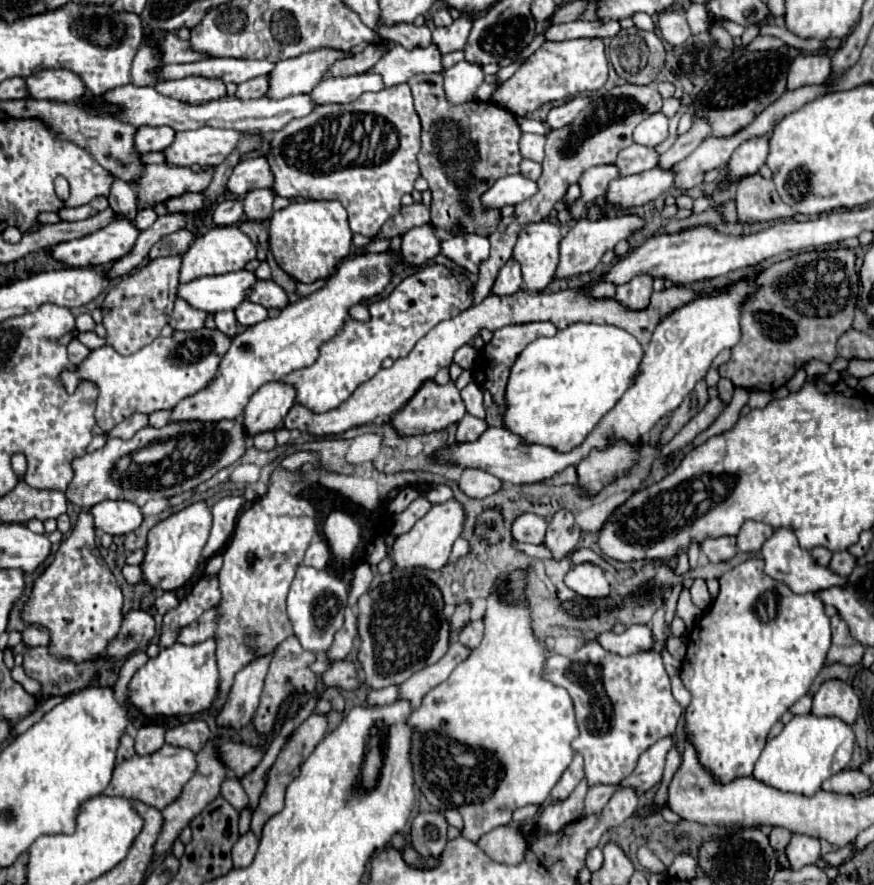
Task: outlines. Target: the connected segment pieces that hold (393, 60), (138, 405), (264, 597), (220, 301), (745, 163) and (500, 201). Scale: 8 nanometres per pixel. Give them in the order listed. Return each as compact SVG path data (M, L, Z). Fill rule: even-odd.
M394 44L368 72L380 74L384 80L384 86L398 86L410 80L410 76L420 72L440 72L440 58L442 54L434 44L430 48L416 48L406 50L400 44Z
M208 328L194 332L174 332L170 338L160 336L130 356L122 356L112 346L104 344L96 350L90 350L86 360L82 360L72 370L62 370L60 384L68 394L72 394L84 380L98 388L96 422L108 434L116 424L134 412L152 414L156 410L170 410L182 398L206 388L206 384L216 376L226 348L230 348L230 338L222 336L218 330Z
M276 468L272 482L262 500L254 502L238 518L234 536L226 546L222 558L224 566L218 574L220 602L214 606L218 612L216 620L216 662L220 672L218 694L210 706L212 714L218 714L224 706L234 676L252 660L272 654L278 644L290 638L292 624L286 614L286 596L290 584L302 564L306 548L316 540L316 512L304 498L292 496L292 486L298 482L298 472ZM250 554L254 562L250 562Z
M238 270L222 276L204 276L188 284L180 284L178 296L198 310L220 312L234 310L248 300L246 292L260 282L254 272Z
M772 132L760 136L760 138L750 138L742 142L726 162L726 178L720 182L720 188L726 190L728 186L740 182L746 176L758 174L758 170L766 164L768 158L768 146L770 146Z
M514 174L496 180L496 184L480 196L480 202L486 210L500 210L504 206L520 204L522 200L534 196L534 192L538 192L538 184L534 180L526 180L522 174Z

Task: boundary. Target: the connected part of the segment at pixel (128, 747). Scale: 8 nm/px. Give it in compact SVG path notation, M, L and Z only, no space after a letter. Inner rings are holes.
M124 734L120 738L120 746L118 746L118 752L116 752L116 762L122 762L130 756L132 756L132 738L128 734Z

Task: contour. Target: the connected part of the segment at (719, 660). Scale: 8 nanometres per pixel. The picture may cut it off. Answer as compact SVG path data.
M750 558L742 564L738 564L734 570L726 572L722 578L720 578L720 594L718 598L710 604L710 608L706 610L704 618L696 624L696 628L692 630L690 634L690 640L688 640L688 652L684 656L684 662L682 662L682 670L680 670L680 678L684 682L684 686L688 688L688 692L692 694L692 702L690 706L686 708L684 712L684 732L686 732L686 738L690 740L690 744L696 748L698 752L698 762L712 772L712 776L722 782L722 784L728 784L736 778L742 778L742 776L752 776L752 768L766 744L766 738L768 738L768 732L770 728L782 718L782 714L796 702L800 700L808 688L812 686L814 678L818 676L818 672L822 670L824 666L824 658L830 650L830 620L828 616L824 614L824 604L822 600L818 600L814 594L794 594L790 588L786 588L786 584L782 582L776 582L776 580L770 580L770 576L766 576L762 572L764 568L764 562L762 558Z

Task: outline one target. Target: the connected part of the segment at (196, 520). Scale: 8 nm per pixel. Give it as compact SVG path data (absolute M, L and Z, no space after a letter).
M206 502L190 504L184 510L172 514L170 518L158 522L148 532L148 546L146 546L146 554L142 562L144 582L164 592L174 592L180 586L184 586L200 564L200 554L208 540L210 524L212 524L212 516Z

